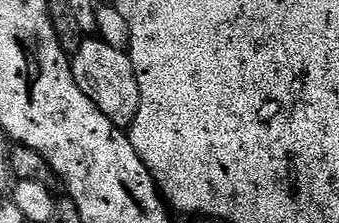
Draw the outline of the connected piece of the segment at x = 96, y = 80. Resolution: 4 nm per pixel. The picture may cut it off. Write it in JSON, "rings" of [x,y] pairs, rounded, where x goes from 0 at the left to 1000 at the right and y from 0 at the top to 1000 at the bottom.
{"rings":[[[298,170],[248,175],[239,224],[227,224],[206,256],[209,323],[221,341],[221,377],[351,574],[383,578],[386,552],[404,529],[410,489],[410,390],[392,314],[392,278],[375,233],[333,224],[322,188]]]}

